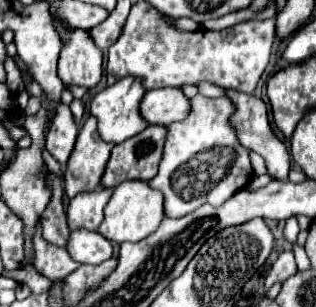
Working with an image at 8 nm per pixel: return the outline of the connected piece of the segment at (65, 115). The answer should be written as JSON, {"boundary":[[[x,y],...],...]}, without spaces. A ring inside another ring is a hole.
{"boundary":[[[60,104],[58,106],[58,112],[52,120],[52,128],[50,128],[50,134],[48,134],[48,152],[62,164],[66,166],[68,162],[68,156],[74,148],[74,142],[76,142],[76,136],[78,136],[78,126],[72,118],[72,112],[66,104]]]}

